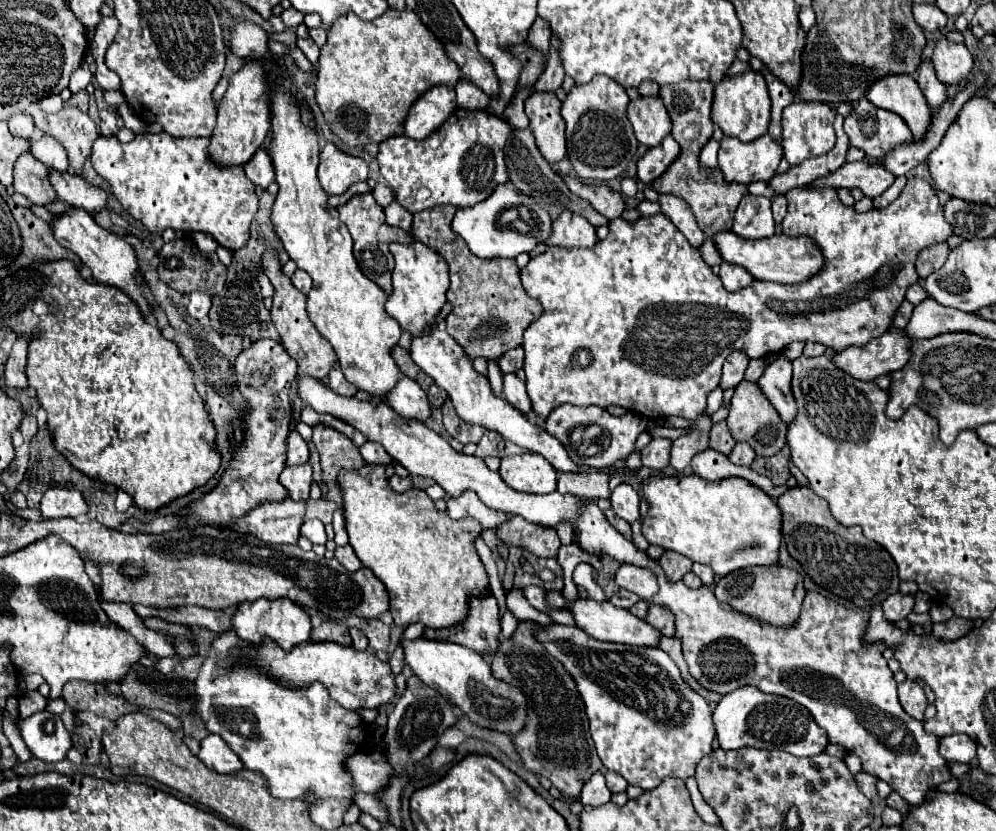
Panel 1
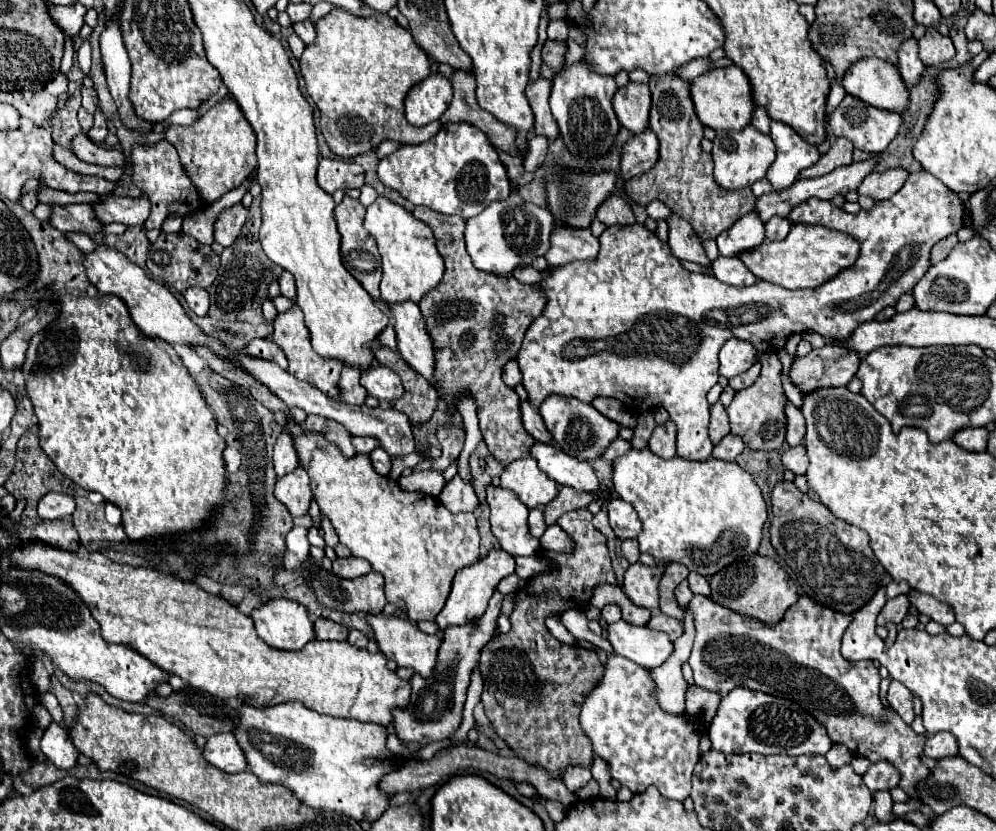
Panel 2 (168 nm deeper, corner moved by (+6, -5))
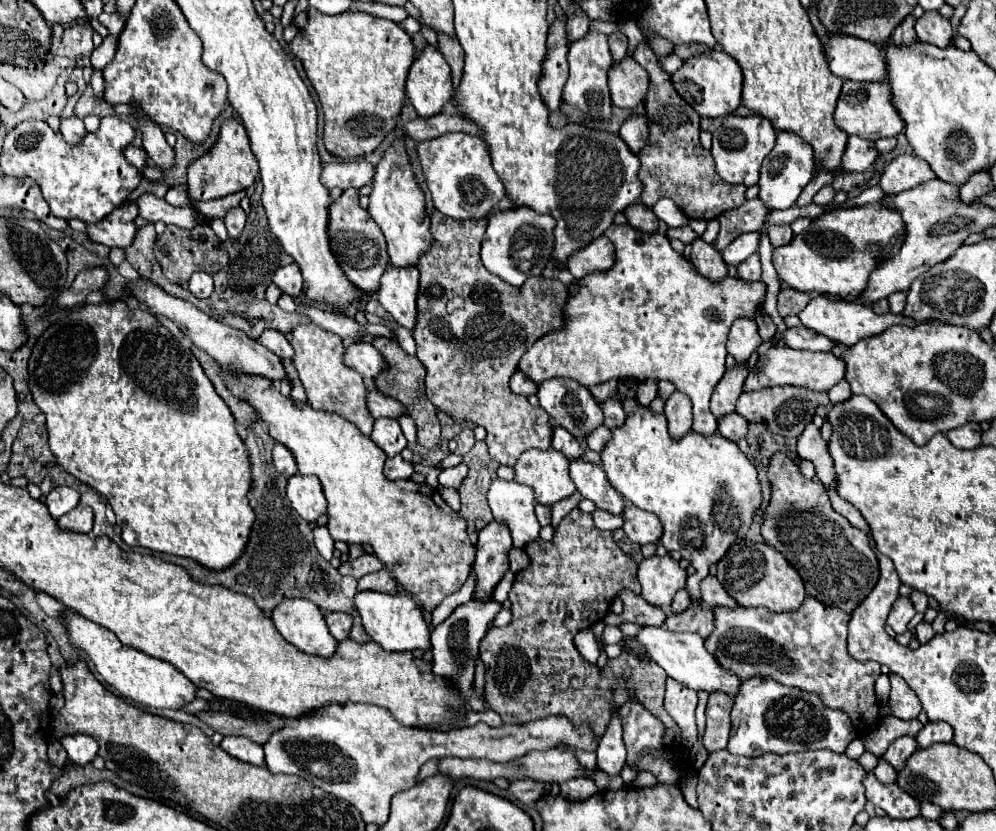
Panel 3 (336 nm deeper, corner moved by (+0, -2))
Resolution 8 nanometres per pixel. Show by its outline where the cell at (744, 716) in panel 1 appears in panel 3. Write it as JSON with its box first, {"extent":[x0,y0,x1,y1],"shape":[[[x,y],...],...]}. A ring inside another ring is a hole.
{"extent":[727,678,857,756],"shape":[[[751,678],[741,684],[741,688],[735,696],[735,704],[731,710],[731,732],[729,732],[727,750],[737,756],[761,756],[767,752],[789,754],[789,752],[821,750],[821,748],[841,754],[841,752],[845,752],[847,744],[853,738],[857,738],[857,732],[851,728],[851,722],[847,722],[847,716],[843,716],[843,712],[839,712],[839,710],[825,708],[815,694],[801,692],[799,688],[787,688],[783,684],[775,684],[773,680]]]}

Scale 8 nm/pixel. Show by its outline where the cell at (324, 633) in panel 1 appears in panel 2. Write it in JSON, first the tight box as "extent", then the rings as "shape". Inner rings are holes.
{"extent":[315,619,347,641],"shape":[[[317,619],[315,621],[315,633],[317,633],[317,639],[347,641],[347,627],[343,627],[341,623],[335,623],[331,619]]]}

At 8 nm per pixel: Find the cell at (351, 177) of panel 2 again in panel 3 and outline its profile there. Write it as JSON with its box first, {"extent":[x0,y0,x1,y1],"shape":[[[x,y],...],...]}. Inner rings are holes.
{"extent":[321,160,375,190],"shape":[[[357,160],[357,162],[329,162],[323,166],[321,172],[321,184],[329,190],[333,188],[361,188],[365,184],[371,182],[375,168],[365,162],[365,160]]]}

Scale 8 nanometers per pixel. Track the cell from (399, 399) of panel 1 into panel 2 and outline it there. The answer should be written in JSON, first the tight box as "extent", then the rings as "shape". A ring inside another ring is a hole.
{"extent":[359,363,403,403],"shape":[[[371,363],[369,371],[361,371],[359,383],[367,389],[371,397],[377,397],[381,403],[391,403],[403,395],[399,375],[379,363]]]}

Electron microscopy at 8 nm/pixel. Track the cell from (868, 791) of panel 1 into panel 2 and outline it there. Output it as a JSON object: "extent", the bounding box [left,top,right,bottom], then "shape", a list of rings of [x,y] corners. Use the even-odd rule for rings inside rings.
{"extent":[863,763,901,793],"shape":[[[873,763],[869,767],[869,771],[863,775],[863,781],[865,785],[875,793],[879,789],[893,789],[899,785],[899,779],[901,779],[901,773],[889,765],[889,763]]]}

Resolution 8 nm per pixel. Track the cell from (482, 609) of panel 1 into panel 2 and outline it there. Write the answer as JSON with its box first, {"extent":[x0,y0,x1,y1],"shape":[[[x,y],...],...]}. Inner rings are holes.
{"extent":[437,549,515,629],"shape":[[[491,549],[487,553],[487,557],[481,557],[477,563],[469,565],[469,567],[463,567],[461,571],[457,571],[455,579],[453,579],[453,587],[451,587],[451,595],[443,607],[443,611],[437,615],[437,623],[441,629],[449,627],[449,625],[465,625],[465,623],[471,623],[475,619],[479,619],[485,609],[487,609],[487,603],[493,595],[493,591],[497,589],[499,581],[507,575],[511,575],[515,571],[515,559],[501,551],[501,549]]]}

